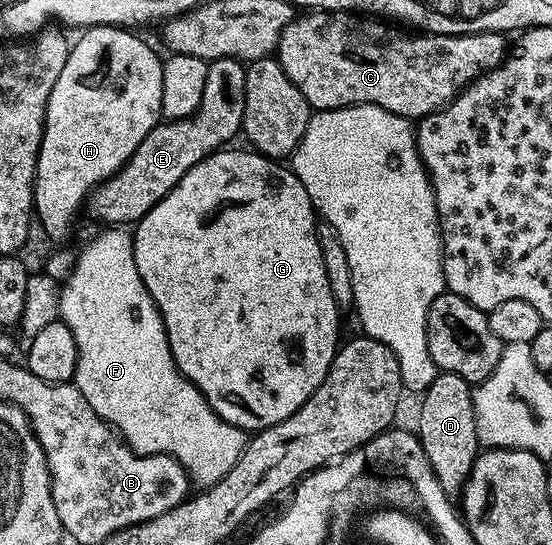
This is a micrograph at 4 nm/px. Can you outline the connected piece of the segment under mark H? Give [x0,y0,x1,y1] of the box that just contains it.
[33,25,163,237]

